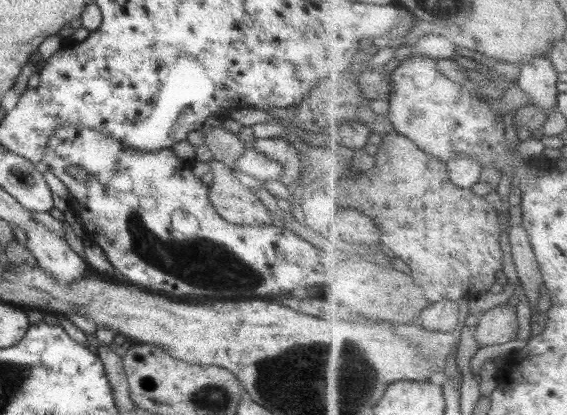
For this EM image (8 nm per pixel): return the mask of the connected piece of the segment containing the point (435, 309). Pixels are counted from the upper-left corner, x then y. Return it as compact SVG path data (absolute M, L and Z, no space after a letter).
M457 300L432 303L422 313L425 327L440 332L455 331L461 324L461 307Z

